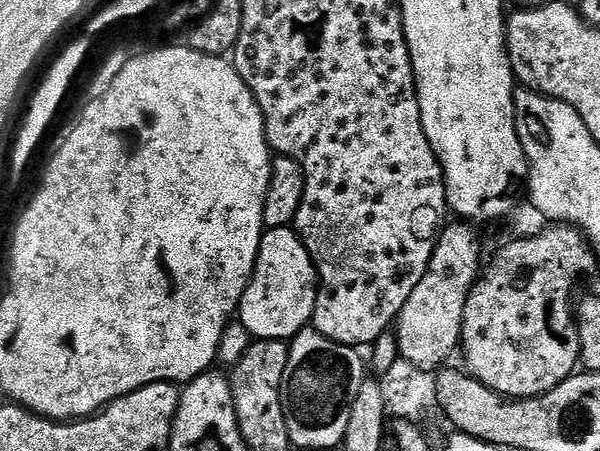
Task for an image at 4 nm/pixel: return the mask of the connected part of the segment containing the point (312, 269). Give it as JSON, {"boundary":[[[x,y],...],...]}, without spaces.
{"boundary":[[[283,226],[273,230],[265,229],[258,248],[258,260],[252,273],[252,279],[248,281],[248,287],[240,301],[238,320],[252,333],[253,339],[279,338],[290,340],[311,323],[312,313],[316,307],[317,289],[316,265],[306,248],[306,244],[295,229],[292,226]]]}

